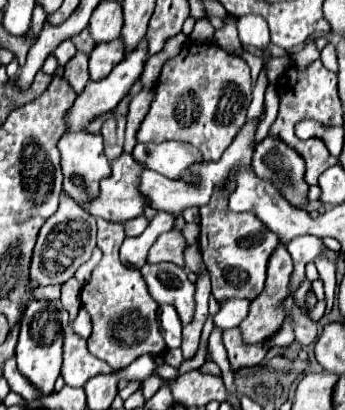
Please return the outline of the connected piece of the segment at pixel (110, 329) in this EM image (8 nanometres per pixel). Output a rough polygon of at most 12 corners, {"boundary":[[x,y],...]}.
{"boundary":[[97,218],[103,260],[81,290],[87,346],[119,370],[165,354],[159,304],[123,266],[123,224]]}

